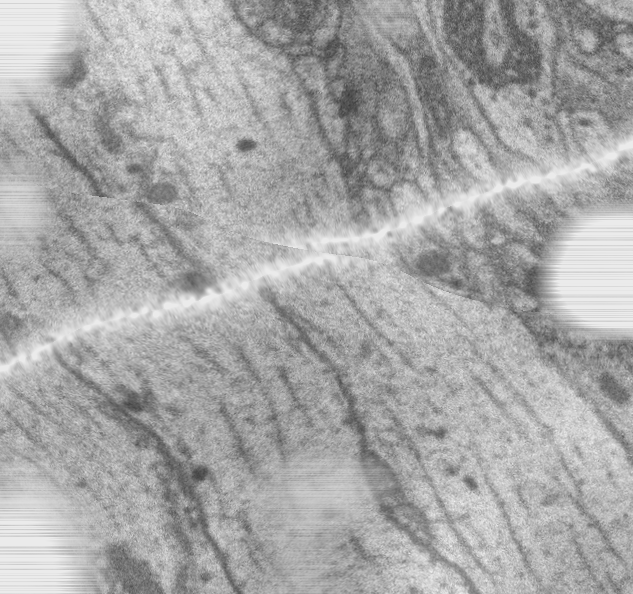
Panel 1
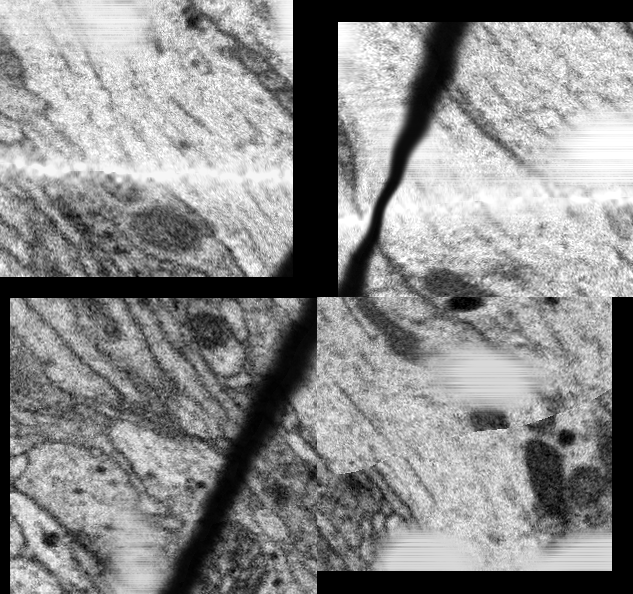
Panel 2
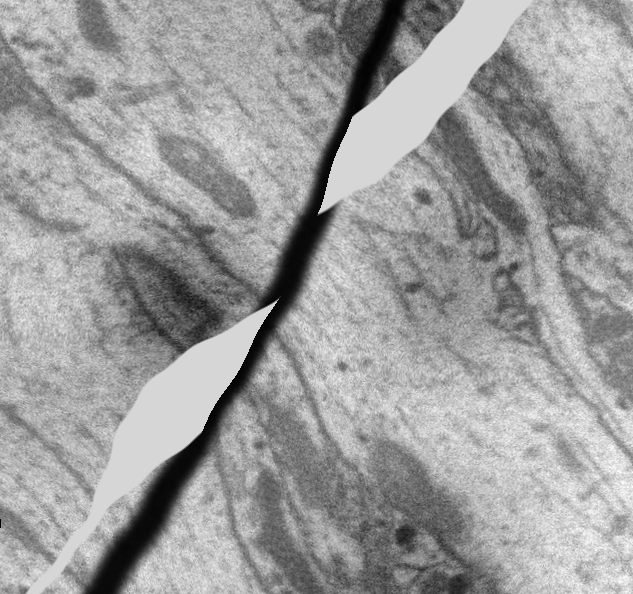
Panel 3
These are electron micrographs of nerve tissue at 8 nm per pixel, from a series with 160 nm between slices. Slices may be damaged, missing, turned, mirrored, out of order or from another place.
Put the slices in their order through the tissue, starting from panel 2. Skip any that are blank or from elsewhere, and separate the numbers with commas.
2, 1, 3

